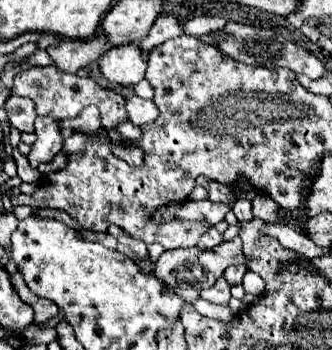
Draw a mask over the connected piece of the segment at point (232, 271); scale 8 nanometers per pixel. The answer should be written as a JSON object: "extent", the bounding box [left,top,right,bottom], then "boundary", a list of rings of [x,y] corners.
{"extent":[224,264,248,284],"boundary":[[[230,264],[230,266],[224,270],[224,274],[226,274],[226,280],[228,280],[230,284],[240,284],[246,270],[248,270],[248,268],[246,268],[244,264]]]}

